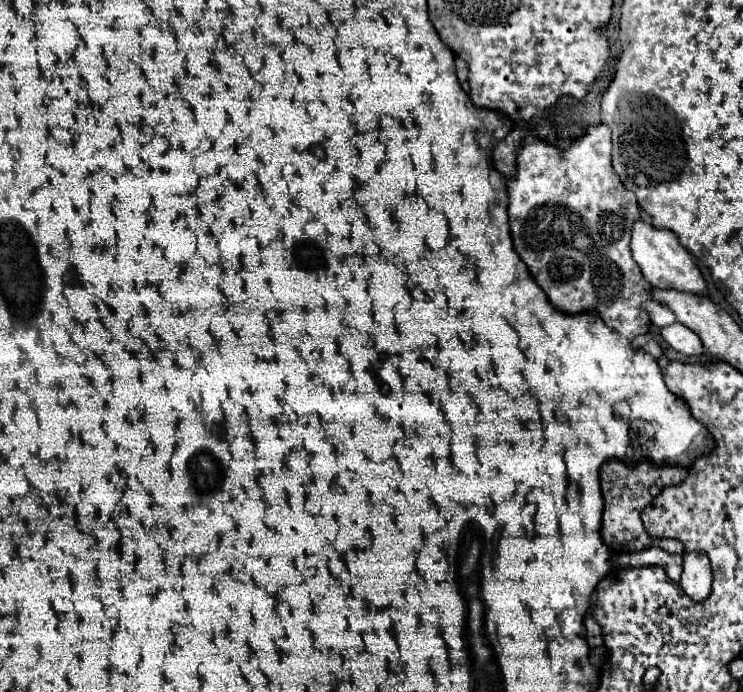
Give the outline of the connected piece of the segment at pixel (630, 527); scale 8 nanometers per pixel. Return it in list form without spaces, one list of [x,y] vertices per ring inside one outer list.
[[[608,461],[600,469],[602,479],[602,495],[604,495],[604,517],[602,517],[602,537],[606,545],[616,553],[626,551],[642,551],[648,547],[660,547],[666,553],[684,553],[684,545],[676,539],[654,539],[648,533],[644,533],[640,513],[642,509],[662,493],[664,487],[682,483],[686,479],[688,471],[670,467],[670,465],[650,465],[650,461],[640,461],[634,467],[624,465],[622,461]]]

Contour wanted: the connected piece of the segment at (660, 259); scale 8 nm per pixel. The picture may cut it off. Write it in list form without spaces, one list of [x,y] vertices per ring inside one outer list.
[[[634,221],[632,227],[632,255],[634,261],[640,265],[646,281],[658,289],[676,289],[686,293],[706,293],[706,283],[692,261],[692,255],[678,243],[676,235],[668,229],[658,229],[644,221]]]

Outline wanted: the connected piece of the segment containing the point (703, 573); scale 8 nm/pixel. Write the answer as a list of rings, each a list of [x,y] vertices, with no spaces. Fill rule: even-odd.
[[[702,551],[684,553],[684,571],[680,587],[688,593],[688,597],[708,597],[710,585],[712,585],[712,569],[708,555]]]

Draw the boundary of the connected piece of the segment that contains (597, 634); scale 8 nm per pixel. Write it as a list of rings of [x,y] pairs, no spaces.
[[[590,613],[586,615],[584,625],[586,625],[586,641],[588,641],[588,645],[590,645],[590,647],[602,645],[602,643],[604,643],[604,639],[602,639],[602,629],[600,629],[598,621],[596,621]]]

